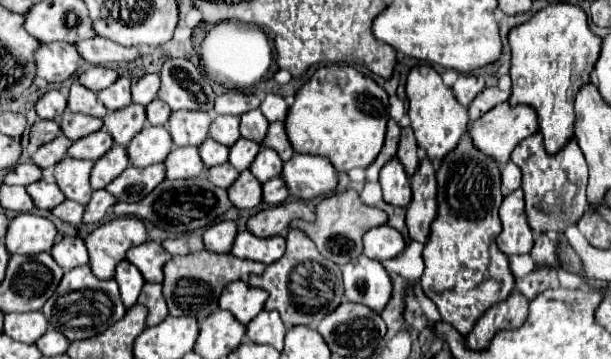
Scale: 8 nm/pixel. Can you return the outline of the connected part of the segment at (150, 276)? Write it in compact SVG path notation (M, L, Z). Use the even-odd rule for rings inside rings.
M146 241L138 247L132 247L128 251L126 259L140 269L140 273L144 275L144 279L148 283L162 283L162 279L164 279L162 267L166 261L172 259L172 255L168 251L164 251L162 245Z

